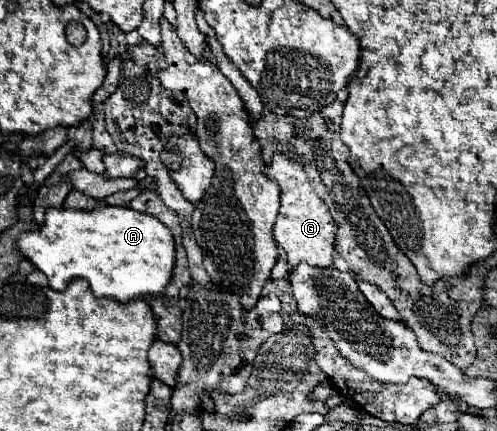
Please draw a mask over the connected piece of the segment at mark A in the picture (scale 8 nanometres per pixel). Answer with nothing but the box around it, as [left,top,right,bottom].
[16,206,174,302]

